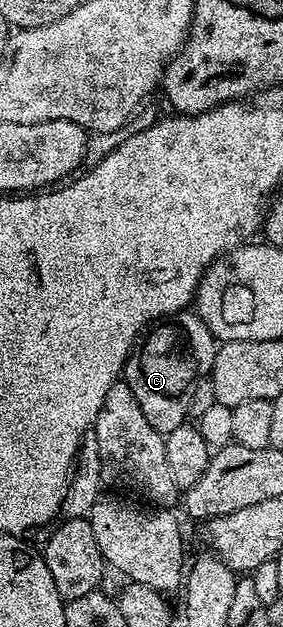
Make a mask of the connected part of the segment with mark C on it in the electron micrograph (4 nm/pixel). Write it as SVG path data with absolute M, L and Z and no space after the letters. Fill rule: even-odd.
M194 312L170 314L139 337L126 361L124 381L132 388L132 396L136 396L144 417L156 432L165 436L172 428L187 425L192 392L209 375L215 349L214 333Z

